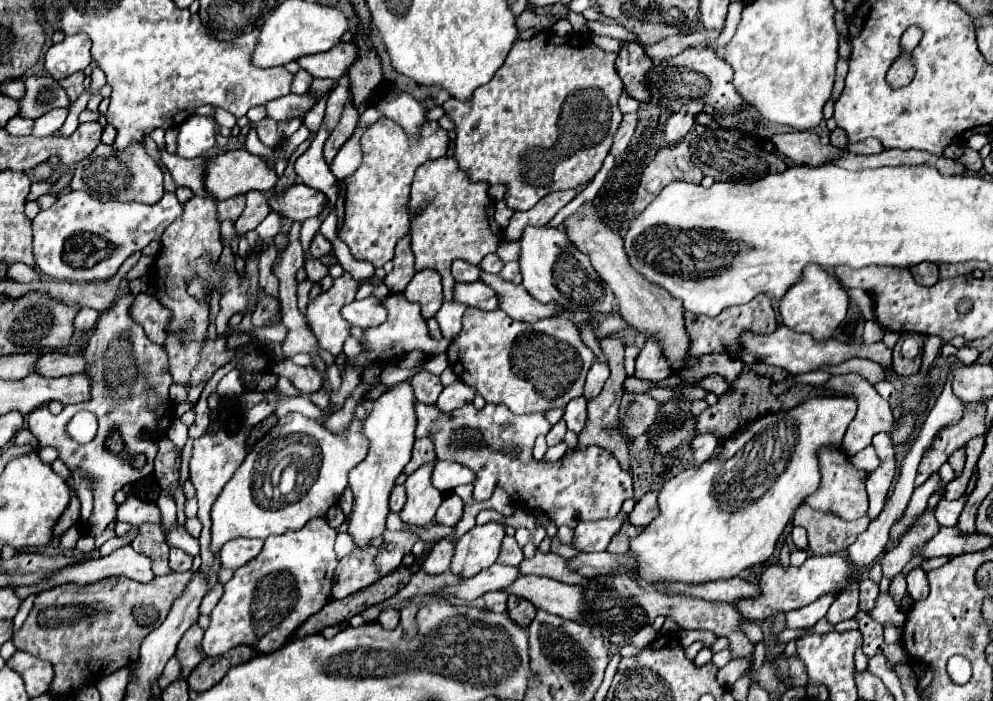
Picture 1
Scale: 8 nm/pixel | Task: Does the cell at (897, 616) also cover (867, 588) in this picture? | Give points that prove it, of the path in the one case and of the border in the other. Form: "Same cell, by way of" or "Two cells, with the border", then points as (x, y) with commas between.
Two cells, with the border (869, 613), (875, 608), (876, 600), (879, 598), (879, 593)

